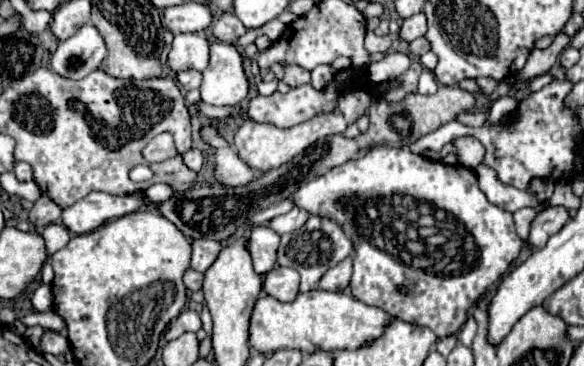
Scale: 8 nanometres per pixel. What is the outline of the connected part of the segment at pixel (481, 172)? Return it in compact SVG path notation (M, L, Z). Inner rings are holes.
M484 164L478 166L478 182L480 182L480 188L482 192L486 194L486 198L500 206L502 210L508 210L508 212L516 212L520 208L526 208L526 206L536 206L536 198L526 192L526 190L520 190L520 188L514 188L514 186L504 186L498 178L496 178L496 172Z

